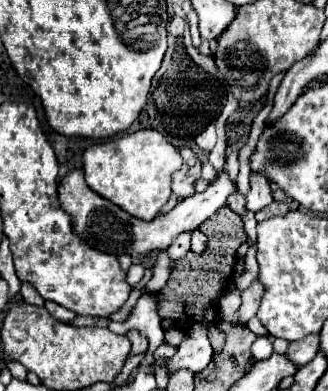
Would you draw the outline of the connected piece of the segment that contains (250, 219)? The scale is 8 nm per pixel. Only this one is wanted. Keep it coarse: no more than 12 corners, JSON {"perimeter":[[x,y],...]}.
{"perimeter":[[253,212],[243,216],[244,230],[250,245],[257,242],[257,220]]}

